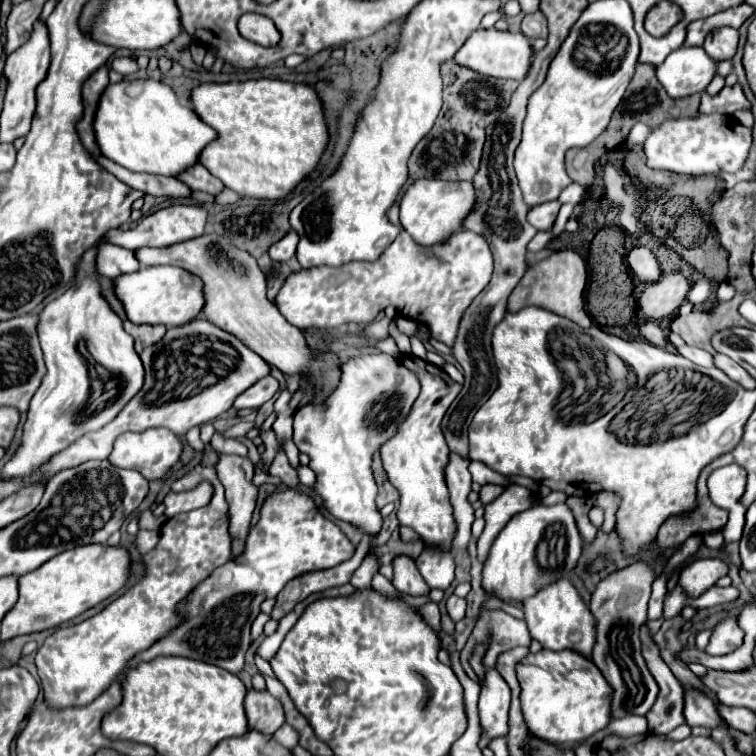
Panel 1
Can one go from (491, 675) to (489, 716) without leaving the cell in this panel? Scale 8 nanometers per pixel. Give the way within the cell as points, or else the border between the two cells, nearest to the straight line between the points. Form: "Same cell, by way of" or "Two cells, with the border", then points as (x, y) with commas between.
Same cell, by way of (495, 696)

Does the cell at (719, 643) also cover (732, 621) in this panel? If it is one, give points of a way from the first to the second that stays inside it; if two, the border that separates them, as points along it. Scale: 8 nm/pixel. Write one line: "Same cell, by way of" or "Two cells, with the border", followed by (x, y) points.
Same cell, by way of (726, 632)

